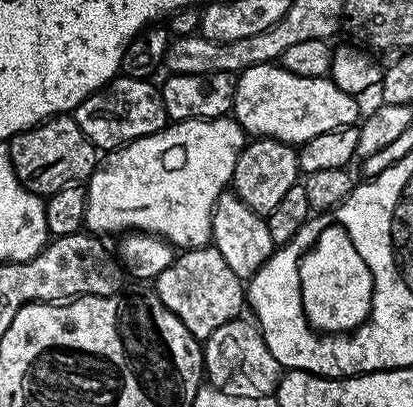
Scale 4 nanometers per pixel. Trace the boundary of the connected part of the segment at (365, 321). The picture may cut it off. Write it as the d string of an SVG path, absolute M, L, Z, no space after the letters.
M329 211L317 214L319 219L326 219L326 225L312 237L312 241L302 249L296 251L296 279L298 279L298 305L304 319L304 329L312 333L320 343L336 341L336 339L354 339L356 331L362 331L370 325L374 317L374 303L376 303L376 273L368 259L360 253L352 233L336 219Z

